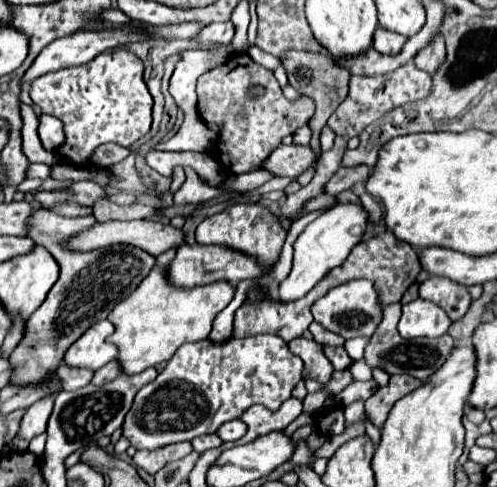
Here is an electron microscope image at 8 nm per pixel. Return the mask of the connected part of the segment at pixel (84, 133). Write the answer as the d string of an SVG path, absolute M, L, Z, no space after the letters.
M109 50L87 62L87 66L73 66L67 70L57 70L43 74L31 84L31 100L41 108L41 112L59 118L65 124L65 142L55 150L57 158L63 162L73 162L75 166L85 166L91 162L95 148L107 142L129 148L133 142L141 140L151 130L153 122L153 98L143 82L143 64L129 50Z

